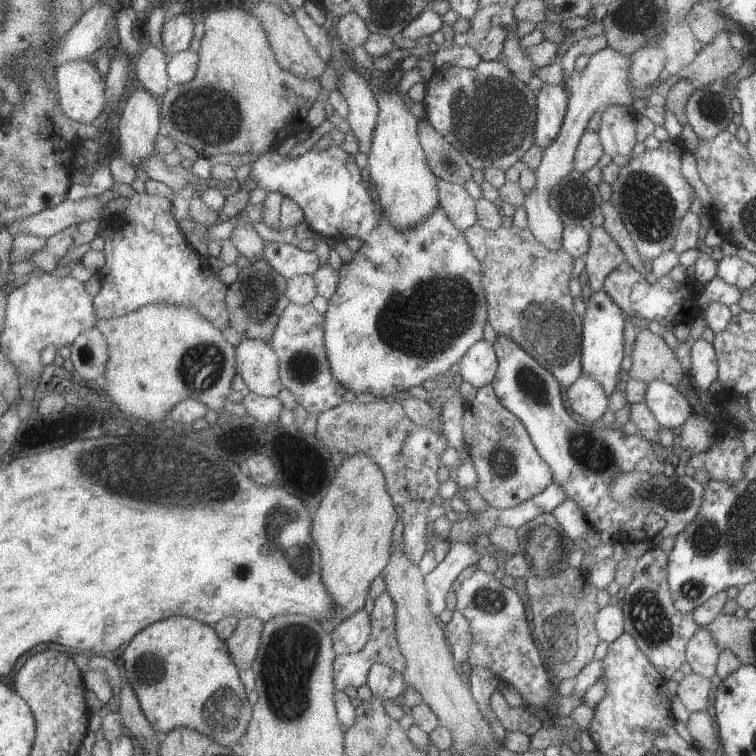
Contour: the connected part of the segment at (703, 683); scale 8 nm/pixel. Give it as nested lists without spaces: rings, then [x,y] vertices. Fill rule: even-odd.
[[[691,672],[688,675],[683,675],[678,682],[676,696],[689,713],[703,711],[707,706],[709,689],[714,688],[714,685],[715,680]]]

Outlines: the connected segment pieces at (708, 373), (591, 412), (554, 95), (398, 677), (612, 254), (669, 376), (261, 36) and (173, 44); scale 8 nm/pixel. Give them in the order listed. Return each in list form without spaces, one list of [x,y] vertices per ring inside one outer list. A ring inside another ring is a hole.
[[[700,338],[695,340],[690,348],[690,363],[686,373],[693,378],[695,390],[706,391],[710,397],[720,398],[708,391],[709,384],[718,378],[718,363],[712,344]]]
[[[579,377],[566,388],[569,410],[587,423],[600,423],[605,414],[609,397],[602,391],[601,385],[589,377]]]
[[[544,84],[536,96],[536,120],[532,144],[547,148],[557,134],[566,111],[566,88]]]
[[[375,663],[367,684],[375,697],[399,701],[407,688],[404,674],[385,663]]]
[[[602,226],[588,231],[588,249],[582,259],[593,293],[602,289],[607,274],[625,260],[623,251]]]
[[[649,329],[636,330],[635,333],[632,353],[629,355],[632,357],[632,366],[629,366],[623,377],[644,383],[659,379],[676,387],[685,373],[672,350],[659,335],[651,333]]]
[[[235,1],[233,6],[227,8],[227,10],[215,10],[214,12],[211,12],[205,19],[204,24],[205,33],[201,39],[201,47],[199,48],[200,61],[195,78],[192,81],[179,86],[178,90],[180,91],[180,95],[177,99],[171,98],[171,102],[174,103],[169,104],[169,92],[167,92],[163,104],[160,104],[161,112],[163,112],[163,124],[167,126],[169,136],[173,138],[173,140],[176,140],[176,142],[182,142],[189,145],[200,156],[213,161],[217,154],[231,154],[231,152],[236,152],[238,154],[251,153],[261,156],[263,153],[269,151],[280,150],[283,140],[289,136],[293,137],[301,130],[310,131],[310,127],[307,124],[307,110],[311,110],[311,106],[315,104],[315,100],[318,100],[317,98],[319,98],[319,93],[321,93],[321,88],[323,86],[321,82],[305,80],[304,78],[297,76],[296,73],[285,70],[279,64],[275,51],[269,42],[266,30],[263,28],[260,19],[250,10],[247,10],[247,7],[243,3]]]
[[[188,12],[171,17],[160,30],[160,46],[165,54],[171,57],[191,48],[193,30],[195,22]]]

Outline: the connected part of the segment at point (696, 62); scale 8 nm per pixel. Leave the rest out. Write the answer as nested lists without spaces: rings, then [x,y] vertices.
[[[721,29],[706,45],[702,45],[687,66],[679,70],[679,76],[705,86],[733,74],[745,58],[741,50],[732,46],[728,35],[726,30]]]

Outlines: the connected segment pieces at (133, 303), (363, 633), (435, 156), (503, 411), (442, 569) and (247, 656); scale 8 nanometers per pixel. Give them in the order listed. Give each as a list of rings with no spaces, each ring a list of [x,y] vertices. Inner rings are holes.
[[[144,192],[137,193],[128,202],[127,208],[121,213],[127,225],[115,233],[110,241],[105,242],[106,265],[99,272],[101,287],[94,296],[98,316],[107,320],[116,319],[151,303],[187,305],[200,310],[204,317],[225,332],[229,326],[232,326],[228,303],[230,284],[225,284],[221,276],[215,275],[213,268],[206,263],[207,256],[201,255],[201,252],[197,252],[197,248],[193,248],[193,244],[189,244],[187,235],[181,232],[171,212],[172,199]]]
[[[364,608],[345,619],[333,632],[333,642],[338,655],[348,655],[365,648],[372,635],[372,616]]]
[[[427,118],[419,121],[418,133],[429,164],[439,179],[456,185],[465,184],[471,179],[473,167],[466,156],[447,142]]]
[[[490,384],[478,389],[475,398],[465,404],[463,438],[479,475],[476,488],[491,507],[516,507],[552,482],[552,471],[536,451],[524,424],[500,403]]]
[[[459,541],[450,544],[445,558],[426,575],[431,608],[437,616],[447,608],[447,594],[453,591],[455,579],[483,556],[477,552],[478,544]]]
[[[256,616],[245,617],[240,619],[233,636],[226,640],[232,657],[241,671],[251,669],[254,665],[260,649],[264,626],[264,620]]]

